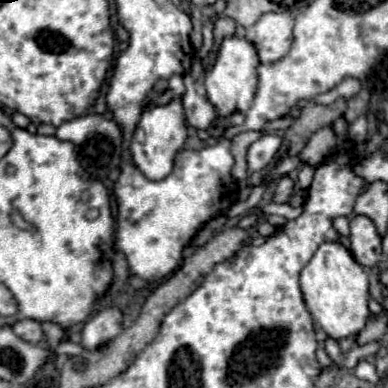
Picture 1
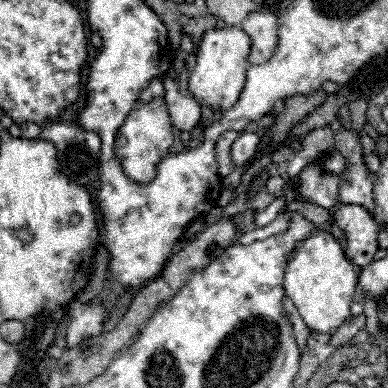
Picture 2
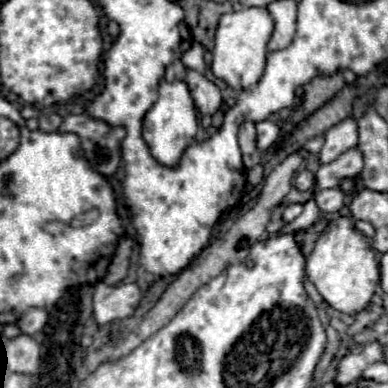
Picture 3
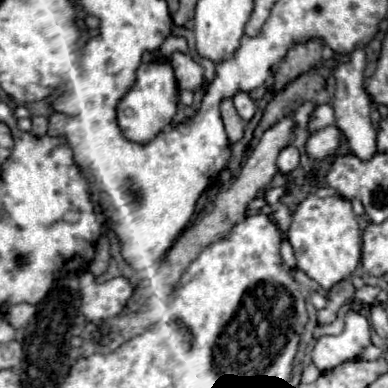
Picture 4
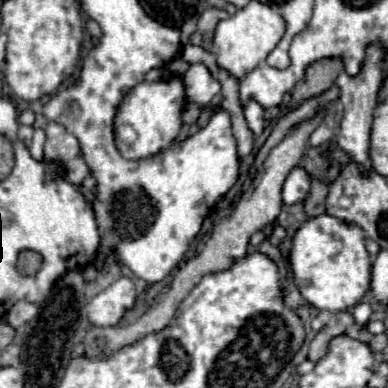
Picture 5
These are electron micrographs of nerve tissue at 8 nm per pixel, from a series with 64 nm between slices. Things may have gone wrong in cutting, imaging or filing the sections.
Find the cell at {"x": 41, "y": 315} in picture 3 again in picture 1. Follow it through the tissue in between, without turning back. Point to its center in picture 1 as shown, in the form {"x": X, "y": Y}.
{"x": 30, "y": 331}

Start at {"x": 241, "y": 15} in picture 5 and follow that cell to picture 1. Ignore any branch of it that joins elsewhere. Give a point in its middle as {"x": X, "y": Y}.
{"x": 229, "y": 89}

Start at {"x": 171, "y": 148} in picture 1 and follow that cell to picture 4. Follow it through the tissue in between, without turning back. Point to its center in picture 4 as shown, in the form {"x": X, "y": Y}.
{"x": 146, "y": 111}

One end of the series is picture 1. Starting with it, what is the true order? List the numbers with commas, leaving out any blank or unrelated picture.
1, 2, 3, 4, 5

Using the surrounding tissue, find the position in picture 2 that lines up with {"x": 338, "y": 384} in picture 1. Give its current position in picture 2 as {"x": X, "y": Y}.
{"x": 320, "y": 383}

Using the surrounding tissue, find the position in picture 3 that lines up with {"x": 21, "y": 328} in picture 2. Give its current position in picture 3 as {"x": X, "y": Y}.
{"x": 48, "y": 320}

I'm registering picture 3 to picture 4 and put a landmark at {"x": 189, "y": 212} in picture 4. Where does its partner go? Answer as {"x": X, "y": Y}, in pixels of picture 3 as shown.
{"x": 212, "y": 230}

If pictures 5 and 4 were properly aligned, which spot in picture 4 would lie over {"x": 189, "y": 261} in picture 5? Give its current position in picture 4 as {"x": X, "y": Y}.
{"x": 185, "y": 239}

